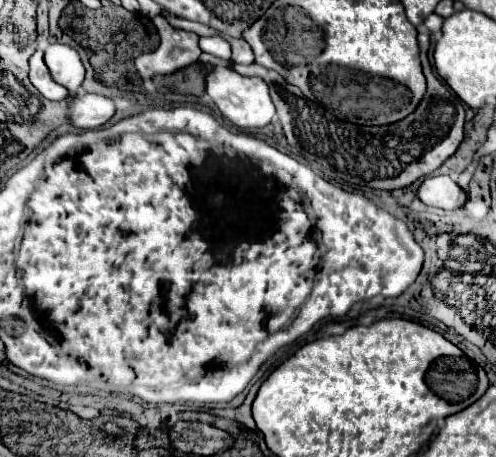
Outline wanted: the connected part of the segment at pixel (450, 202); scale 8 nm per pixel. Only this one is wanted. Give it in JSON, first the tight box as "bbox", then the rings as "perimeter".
{"bbox":[417,175,469,211],"perimeter":[[[435,175],[435,177],[427,177],[419,191],[417,197],[431,207],[439,207],[445,211],[455,211],[455,209],[465,209],[469,195],[465,189],[461,189],[455,181],[451,181],[451,177],[447,175]]]}

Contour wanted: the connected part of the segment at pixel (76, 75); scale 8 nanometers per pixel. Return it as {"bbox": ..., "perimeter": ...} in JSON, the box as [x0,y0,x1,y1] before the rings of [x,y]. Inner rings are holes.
{"bbox":[45,43,85,93],"perimeter":[[[51,43],[45,49],[45,65],[51,77],[63,85],[69,93],[75,93],[85,77],[85,67],[79,59],[79,53],[63,43]]]}

